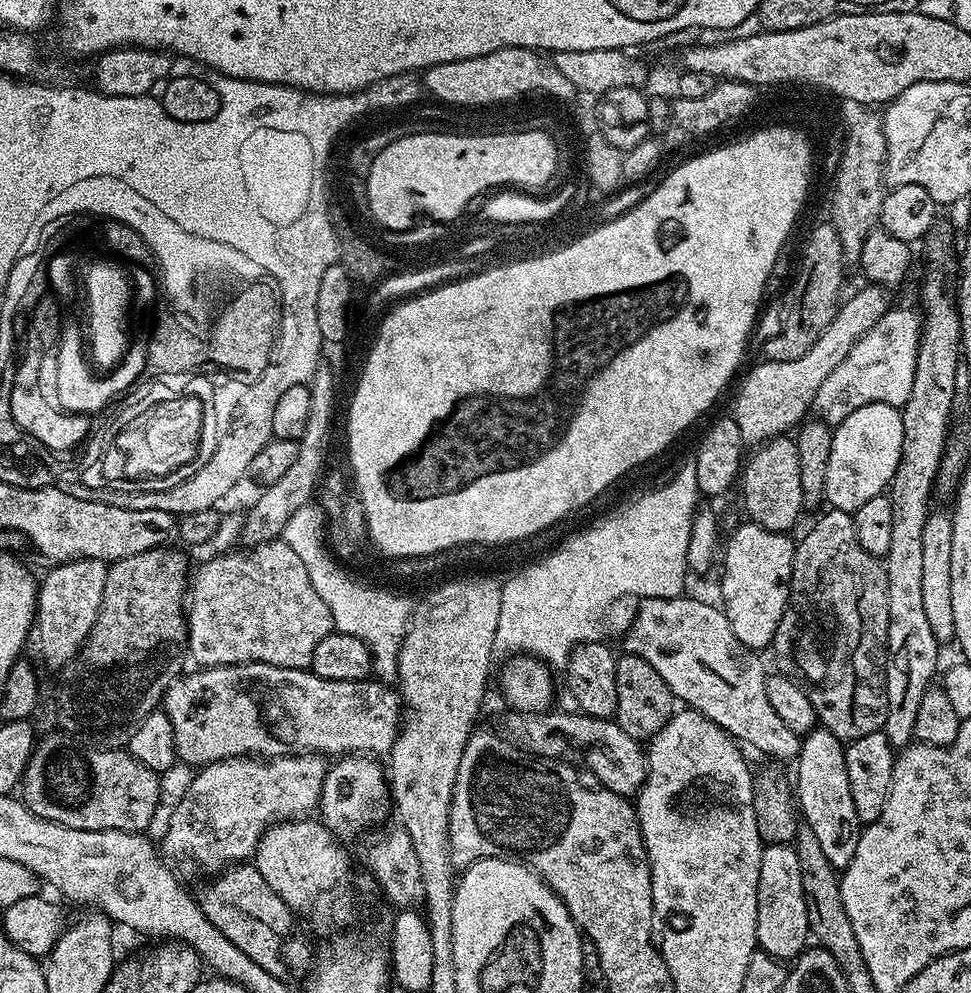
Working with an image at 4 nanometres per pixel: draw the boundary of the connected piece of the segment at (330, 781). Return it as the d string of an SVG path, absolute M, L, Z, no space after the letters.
M368 754L342 756L329 767L328 773L324 775L318 812L324 815L323 827L333 837L356 836L367 820L374 819L379 812L384 812L387 808L389 811L390 784L386 779L385 769L376 760L379 759Z

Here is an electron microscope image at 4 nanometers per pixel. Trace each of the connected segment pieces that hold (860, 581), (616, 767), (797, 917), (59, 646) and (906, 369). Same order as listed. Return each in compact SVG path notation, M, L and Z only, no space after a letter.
M829 507L812 524L812 529L805 534L801 540L795 541L792 549L792 583L788 593L788 609L782 614L782 622L778 622L778 630L774 634L770 645L770 653L776 659L775 671L782 676L799 682L801 685L809 686L812 705L816 711L819 723L830 734L834 734L842 742L851 742L858 738L866 738L866 734L874 734L883 729L888 713L888 579L881 557L872 556L858 542L858 530L853 513L843 512L837 508Z
M515 710L509 711L504 720L503 735L509 740L520 744L528 739L532 744L540 744L544 736L565 736L573 740L580 748L585 748L584 760L590 771L596 775L595 783L601 788L608 788L614 794L632 798L639 793L645 778L648 776L648 758L641 741L630 738L626 730L616 724L615 719L603 716L585 716L579 710L572 712L556 712L549 710L539 714L525 715Z
M769 844L764 849L758 870L756 943L759 951L768 952L775 960L792 962L805 951L809 940L808 907L796 849L792 844Z
M71 560L69 564L58 564L47 569L44 580L38 584L38 603L34 621L34 636L40 639L40 656L48 668L63 670L72 663L80 652L80 647L86 642L94 622L98 618L98 610L104 601L106 590L106 574L108 564L103 560Z
M889 307L888 313L860 338L830 374L822 386L818 386L811 402L819 419L829 426L842 423L854 410L867 404L895 404L902 406L910 398L914 386L916 355L912 353L912 319L917 316L913 309Z

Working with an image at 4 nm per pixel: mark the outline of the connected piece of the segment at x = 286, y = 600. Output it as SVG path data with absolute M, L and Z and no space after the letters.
M282 538L272 539L268 543L255 545L245 556L220 554L208 560L190 576L190 603L186 608L188 639L186 652L197 660L197 665L215 668L218 664L250 664L259 662L273 664L283 668L307 669L314 658L314 646L322 642L334 630L332 615L314 590L310 574L290 550Z

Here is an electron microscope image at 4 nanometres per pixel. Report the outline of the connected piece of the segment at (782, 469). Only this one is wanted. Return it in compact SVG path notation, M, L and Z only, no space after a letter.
M781 434L772 440L766 440L755 449L752 457L749 455L743 461L742 471L738 476L738 488L744 491L744 508L748 511L747 519L753 524L762 526L771 532L791 533L792 527L800 520L800 512L805 511L804 495L802 494L801 475L798 474L798 454L795 439Z

